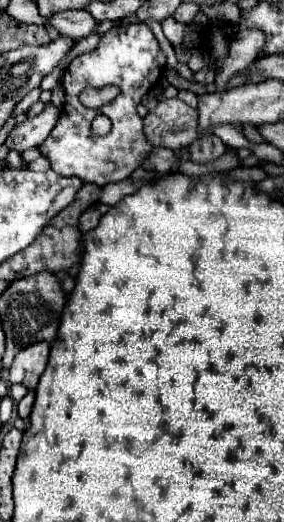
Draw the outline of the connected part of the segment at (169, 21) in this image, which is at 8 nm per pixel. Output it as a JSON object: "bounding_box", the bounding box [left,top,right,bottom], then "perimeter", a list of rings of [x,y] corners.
{"bounding_box":[161,17,186,47],"perimeter":[[[169,17],[161,22],[163,33],[174,47],[182,45],[186,26]]]}

